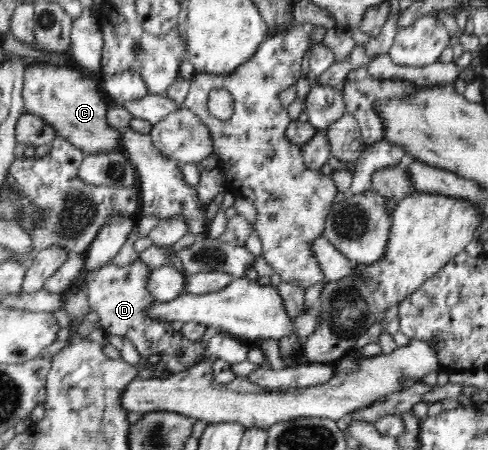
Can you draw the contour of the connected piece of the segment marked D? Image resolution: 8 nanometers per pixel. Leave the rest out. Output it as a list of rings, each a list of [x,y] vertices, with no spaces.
[[[138,258],[124,267],[117,266],[112,262],[106,263],[103,267],[87,272],[83,283],[91,310],[99,317],[99,324],[109,335],[113,334],[128,338],[131,344],[136,347],[141,357],[145,360],[150,356],[158,354],[160,360],[155,364],[156,370],[168,372],[180,372],[184,370],[182,364],[188,360],[196,360],[194,365],[200,362],[203,357],[205,344],[198,341],[188,340],[172,329],[168,321],[154,319],[149,316],[149,309],[155,304],[152,294],[148,291],[148,276],[152,268]]]

